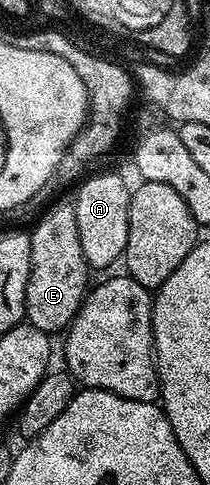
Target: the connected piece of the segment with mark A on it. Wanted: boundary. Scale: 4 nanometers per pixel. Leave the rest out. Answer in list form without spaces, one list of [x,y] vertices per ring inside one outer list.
[[[95,175],[87,179],[73,196],[77,213],[77,233],[81,233],[81,249],[92,268],[117,264],[124,258],[129,237],[129,207],[131,191],[119,175]]]

